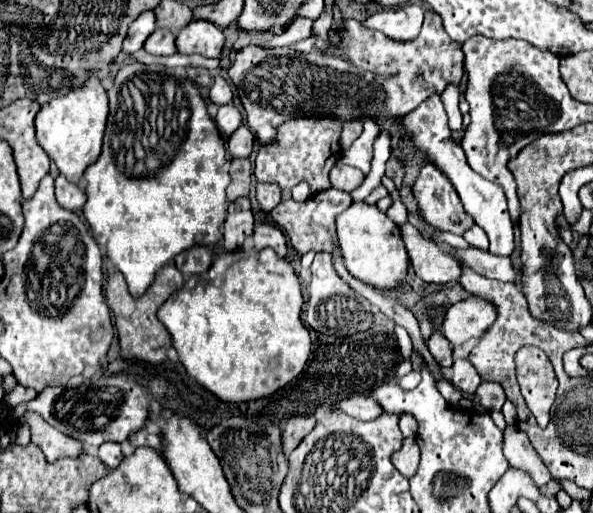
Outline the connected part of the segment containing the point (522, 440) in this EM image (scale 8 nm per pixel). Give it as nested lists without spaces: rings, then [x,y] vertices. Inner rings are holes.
[[[508,426],[504,432],[504,456],[508,458],[510,466],[528,472],[538,488],[552,480],[546,464],[534,452],[532,444],[528,444],[528,436],[524,436],[524,432],[520,432],[516,426]]]

